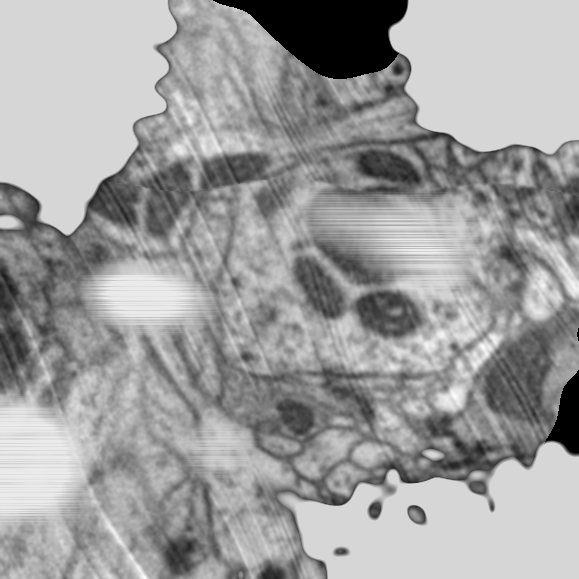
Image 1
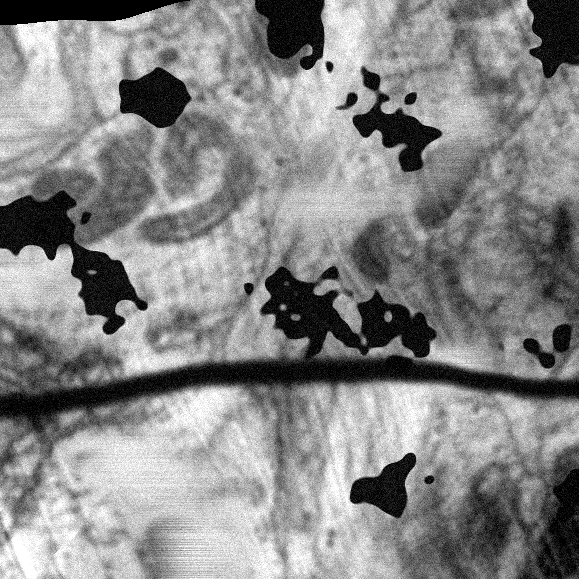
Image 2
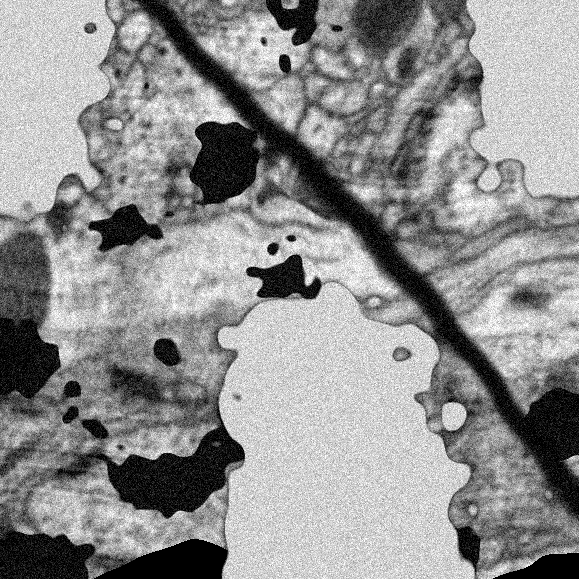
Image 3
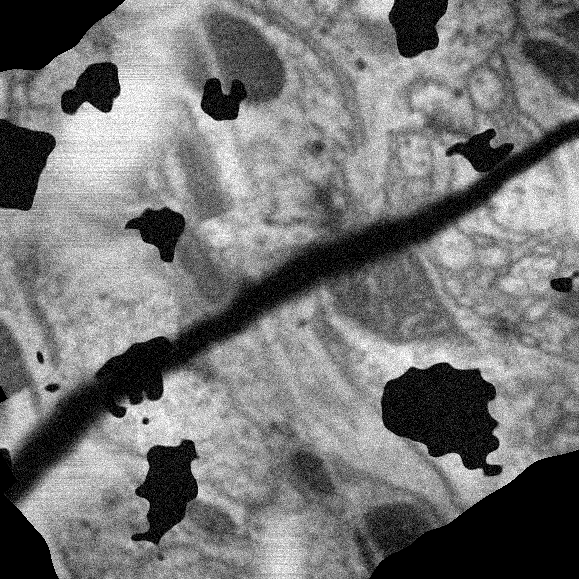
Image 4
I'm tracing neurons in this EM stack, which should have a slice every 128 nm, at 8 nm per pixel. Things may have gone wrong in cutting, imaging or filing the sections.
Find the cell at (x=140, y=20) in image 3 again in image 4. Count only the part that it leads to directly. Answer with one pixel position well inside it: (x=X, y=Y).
(x=486, y=90)

